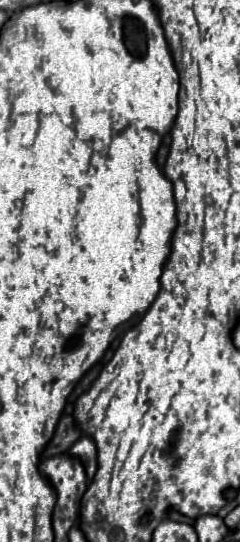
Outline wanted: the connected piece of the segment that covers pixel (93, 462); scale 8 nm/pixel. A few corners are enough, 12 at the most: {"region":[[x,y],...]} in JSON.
{"region":[[80,438],[68,454],[82,458],[88,482],[98,470],[94,440]]}

